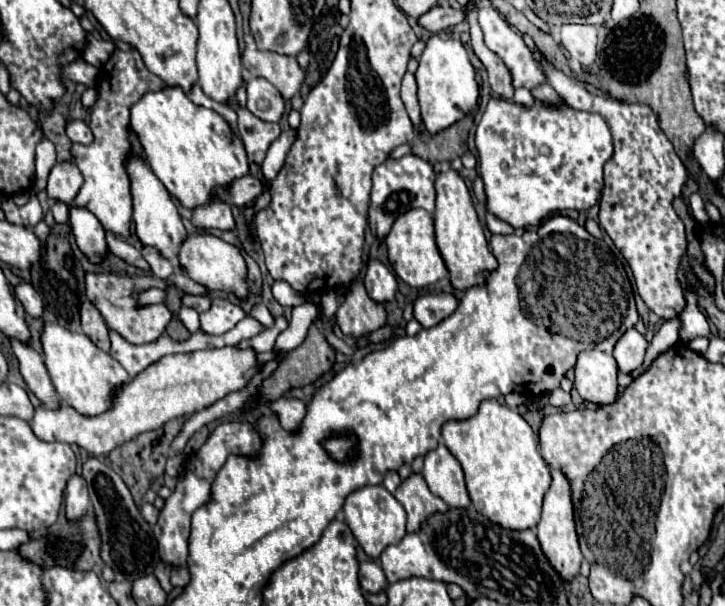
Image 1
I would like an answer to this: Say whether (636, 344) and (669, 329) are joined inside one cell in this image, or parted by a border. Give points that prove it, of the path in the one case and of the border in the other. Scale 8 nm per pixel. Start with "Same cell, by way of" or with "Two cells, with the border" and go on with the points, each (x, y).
Two cells, with the border (640, 369), (647, 351), (647, 346), (649, 345), (648, 339)

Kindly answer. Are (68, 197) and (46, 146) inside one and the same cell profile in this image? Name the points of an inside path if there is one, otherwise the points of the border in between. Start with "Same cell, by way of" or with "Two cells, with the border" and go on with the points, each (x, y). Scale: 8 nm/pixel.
Two cells, with the border (45, 191), (50, 171), (52, 170), (52, 167), (54, 167), (54, 165), (57, 163)

